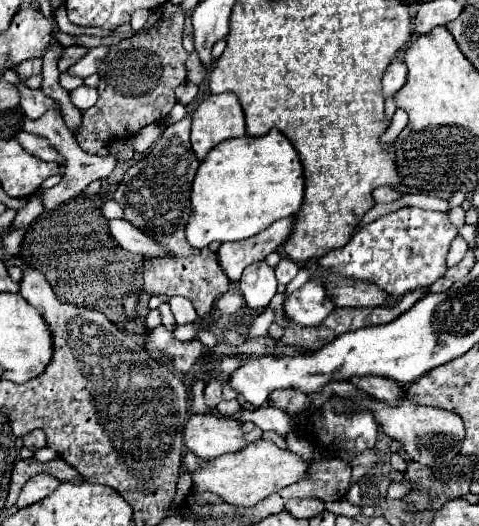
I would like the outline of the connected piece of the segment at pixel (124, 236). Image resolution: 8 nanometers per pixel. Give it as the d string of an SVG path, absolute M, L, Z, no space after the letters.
M121 218L109 220L109 232L111 232L113 240L117 240L117 246L121 246L129 252L145 254L145 256L165 256L165 254L169 254L167 248L159 246L157 242L147 238L141 230L137 230L135 226L131 226L129 222L125 222Z

